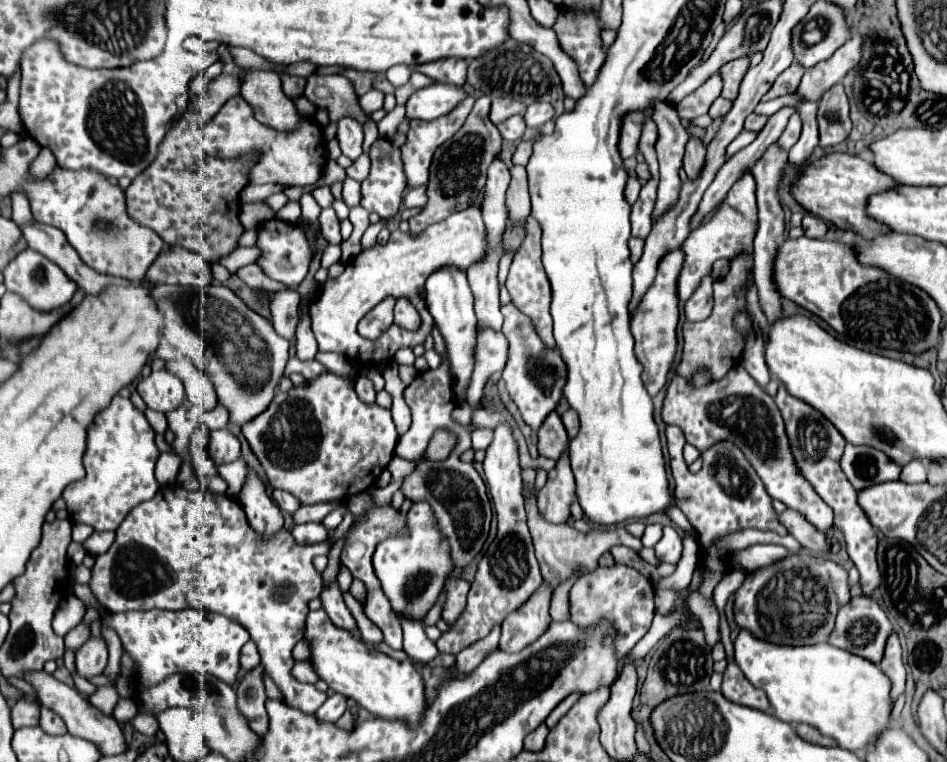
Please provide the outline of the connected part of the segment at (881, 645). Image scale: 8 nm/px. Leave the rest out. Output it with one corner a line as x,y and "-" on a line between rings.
856,595
846,605
842,605
842,609
838,611
836,625
828,637
828,643
834,647
840,647
840,649
846,649
854,655
866,657
874,663
880,663
890,633
892,633
892,623
888,621
886,613
880,609
880,605
872,597

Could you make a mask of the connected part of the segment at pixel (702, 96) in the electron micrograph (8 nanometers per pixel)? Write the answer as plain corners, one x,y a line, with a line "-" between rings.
714,73
702,87
698,87
694,93
684,97
676,105
678,115
684,119
696,119
700,115
706,115
714,99
720,95
720,91
722,91
722,79
718,77
718,73

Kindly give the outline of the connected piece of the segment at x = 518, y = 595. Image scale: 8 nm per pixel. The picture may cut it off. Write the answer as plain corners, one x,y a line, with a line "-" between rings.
500,423
498,427
494,427
494,439
486,449
484,475
486,475
486,483
490,487
496,517
498,517
498,535
494,543
488,547
482,561
478,563
478,573
468,593
466,611
450,627
450,631
442,633
442,637
436,641
436,647
440,653
456,655
462,649
484,639
492,631
492,627
500,625
506,619
506,615
510,615
514,609
520,609
538,591
538,585
542,585
540,567
534,557
534,545
526,525
518,441
514,439
512,427
508,423

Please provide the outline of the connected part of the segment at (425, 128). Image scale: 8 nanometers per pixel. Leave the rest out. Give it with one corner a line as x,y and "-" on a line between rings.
470,97
462,105
458,105
452,113
448,113
444,117
438,117
434,121
422,121
422,119
412,119
410,121
406,143
400,147
402,161
404,161
404,173
406,173
406,179
408,179
408,187
410,189
420,187
420,185
426,185
426,181
428,181
428,167
430,167
430,161
432,161
434,151
462,127
462,123
466,121
472,105
474,105
474,99

